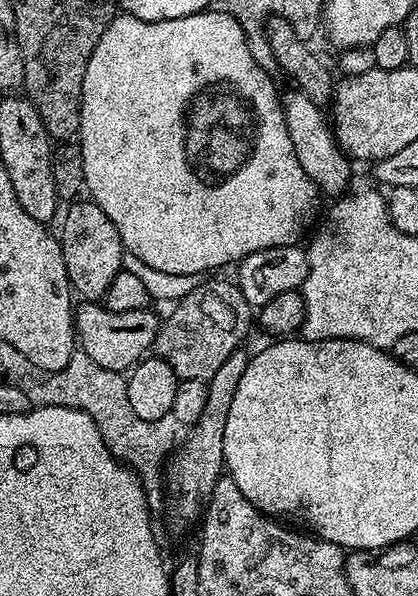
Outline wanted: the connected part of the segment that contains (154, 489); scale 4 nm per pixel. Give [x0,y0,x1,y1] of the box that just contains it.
[23,350,178,510]

